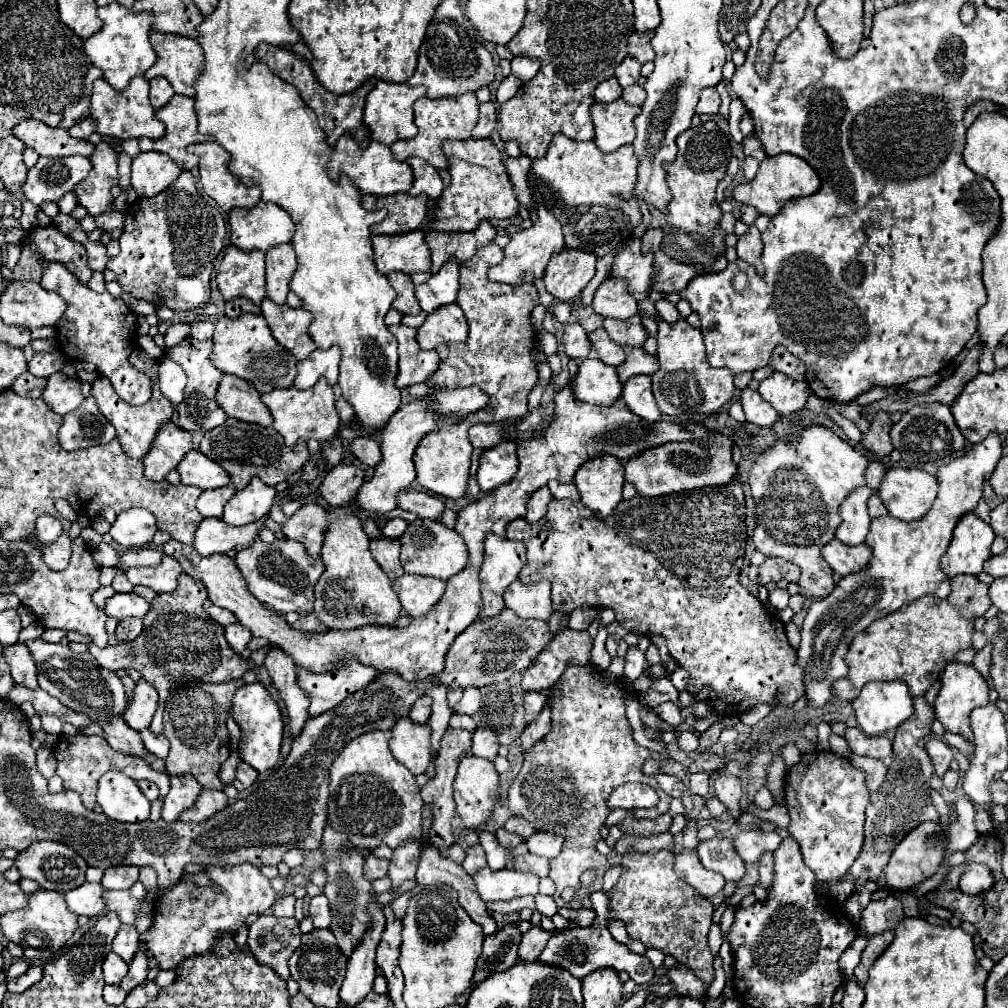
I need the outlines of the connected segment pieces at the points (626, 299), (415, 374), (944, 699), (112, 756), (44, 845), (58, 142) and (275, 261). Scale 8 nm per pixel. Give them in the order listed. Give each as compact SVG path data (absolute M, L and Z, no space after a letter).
M606 278L592 300L594 312L606 316L606 318L632 318L638 312L638 302L630 296L628 286L620 278Z
M402 324L388 326L388 330L398 340L398 376L396 386L406 388L412 384L424 382L438 368L436 350L422 350L416 344L416 328L408 328Z
M948 662L942 676L940 676L942 688L936 698L934 714L936 718L944 724L946 730L964 736L966 740L972 740L972 728L970 728L970 712L978 706L988 704L988 684L980 676L980 672L972 664L962 664L962 662Z
M76 734L76 736L60 736L56 746L54 746L54 756L58 760L58 770L56 774L64 780L64 788L66 790L74 790L78 794L82 794L82 802L88 810L94 810L96 806L96 784L98 778L108 772L108 770L118 770L124 772L126 776L130 776L132 780L150 780L160 788L160 796L164 798L170 790L170 776L166 772L156 772L144 758L140 756L132 756L132 754L122 754L112 750L106 740L96 740L94 736L86 736L86 734Z
M32 842L24 852L20 852L14 860L16 868L20 870L22 878L36 880L44 890L56 890L56 892L68 892L84 882L84 872L86 872L86 862L74 854L72 848L60 842Z
M24 120L24 122L16 124L16 128L12 132L26 146L34 148L40 156L64 158L64 156L80 154L80 156L90 158L94 152L92 142L76 140L64 128L50 128L38 120Z
M278 244L266 250L266 288L268 298L276 304L286 304L290 280L296 272L296 254L292 244Z

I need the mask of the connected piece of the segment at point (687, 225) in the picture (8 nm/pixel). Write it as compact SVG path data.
M708 120L696 128L688 128L676 140L678 156L672 164L664 164L666 182L672 192L668 212L660 212L650 206L654 232L662 232L662 240L642 238L642 254L652 250L656 276L652 278L652 290L656 292L678 292L698 274L714 274L726 268L724 236L720 226L722 210L716 204L716 186L724 178L730 152L730 142L716 122Z

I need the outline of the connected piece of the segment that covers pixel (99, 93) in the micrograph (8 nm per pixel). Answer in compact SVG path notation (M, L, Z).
M136 76L130 86L122 92L114 90L104 78L98 78L94 82L94 90L92 90L92 104L90 104L90 116L96 120L98 124L98 134L102 136L116 136L122 140L128 138L160 138L164 136L164 124L160 124L160 120L156 120L154 110L150 108L150 100L148 100L148 80L144 76Z

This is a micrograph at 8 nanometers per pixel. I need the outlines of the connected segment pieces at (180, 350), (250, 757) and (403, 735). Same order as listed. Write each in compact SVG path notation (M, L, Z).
M184 338L178 346L170 348L166 354L168 358L172 358L176 364L180 364L188 376L188 384L186 384L186 394L182 404L178 404L178 424L180 428L194 432L194 430L212 430L220 424L226 422L226 412L216 404L216 388L222 380L222 372L214 368L214 364L210 362L210 352L212 352L212 340L200 342L200 340L192 340L192 338Z
M262 682L246 684L240 690L236 690L232 698L232 718L242 730L240 738L240 758L248 762L252 768L258 772L268 772L274 770L280 758L280 748L282 748L282 736L284 736L284 720L280 714L280 708L276 700L270 696L270 692L264 688Z
M410 718L398 720L392 728L390 750L394 758L408 766L412 774L424 774L432 762L428 724L414 724Z

